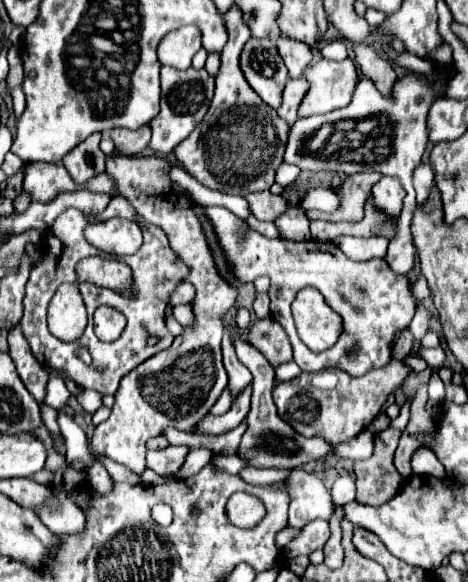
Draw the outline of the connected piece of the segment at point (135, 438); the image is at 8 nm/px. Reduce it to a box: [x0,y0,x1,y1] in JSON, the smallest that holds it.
[91,155,237,475]

